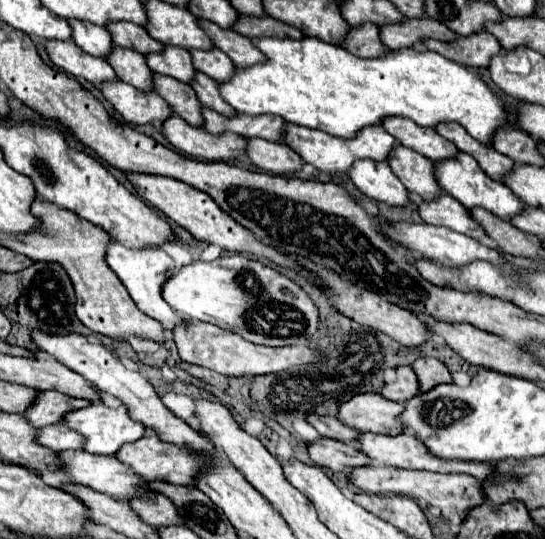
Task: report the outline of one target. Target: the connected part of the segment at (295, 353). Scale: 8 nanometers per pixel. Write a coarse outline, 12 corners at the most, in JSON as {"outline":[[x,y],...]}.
{"outline":[[186,320],[172,338],[180,358],[228,376],[312,364],[318,352],[270,348]]}

